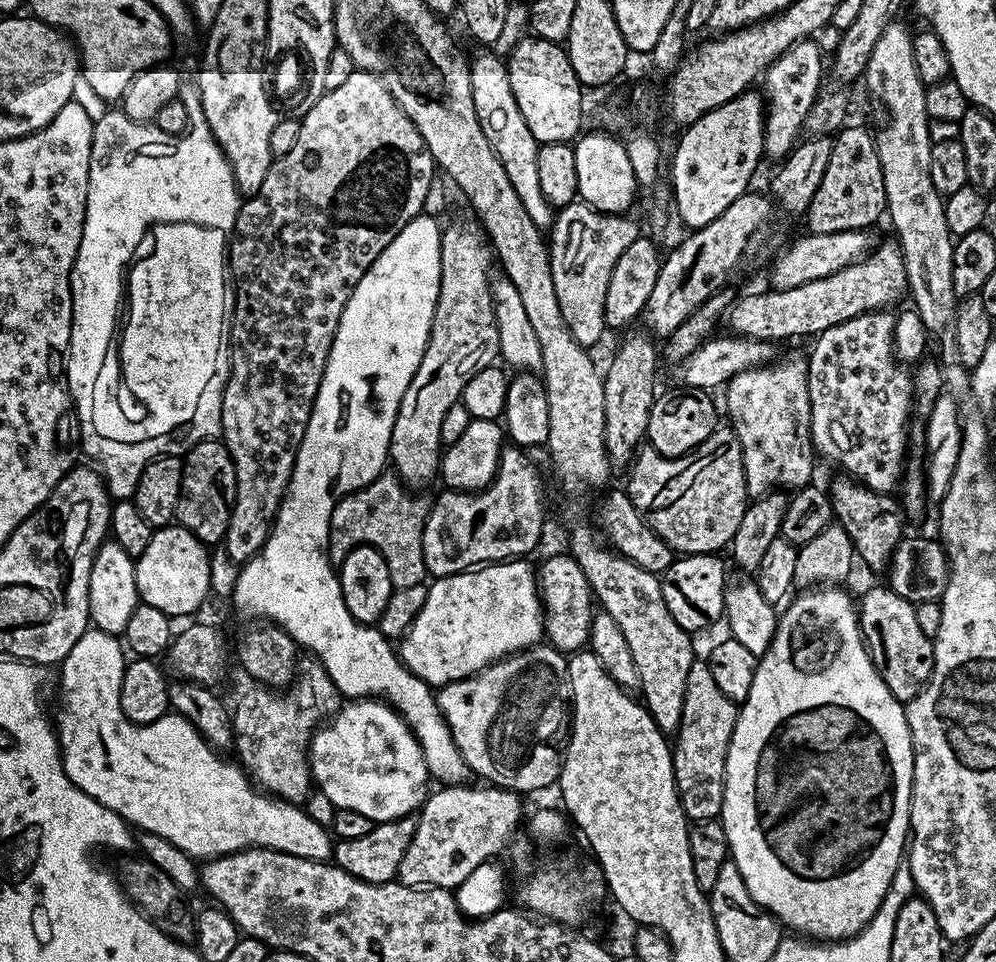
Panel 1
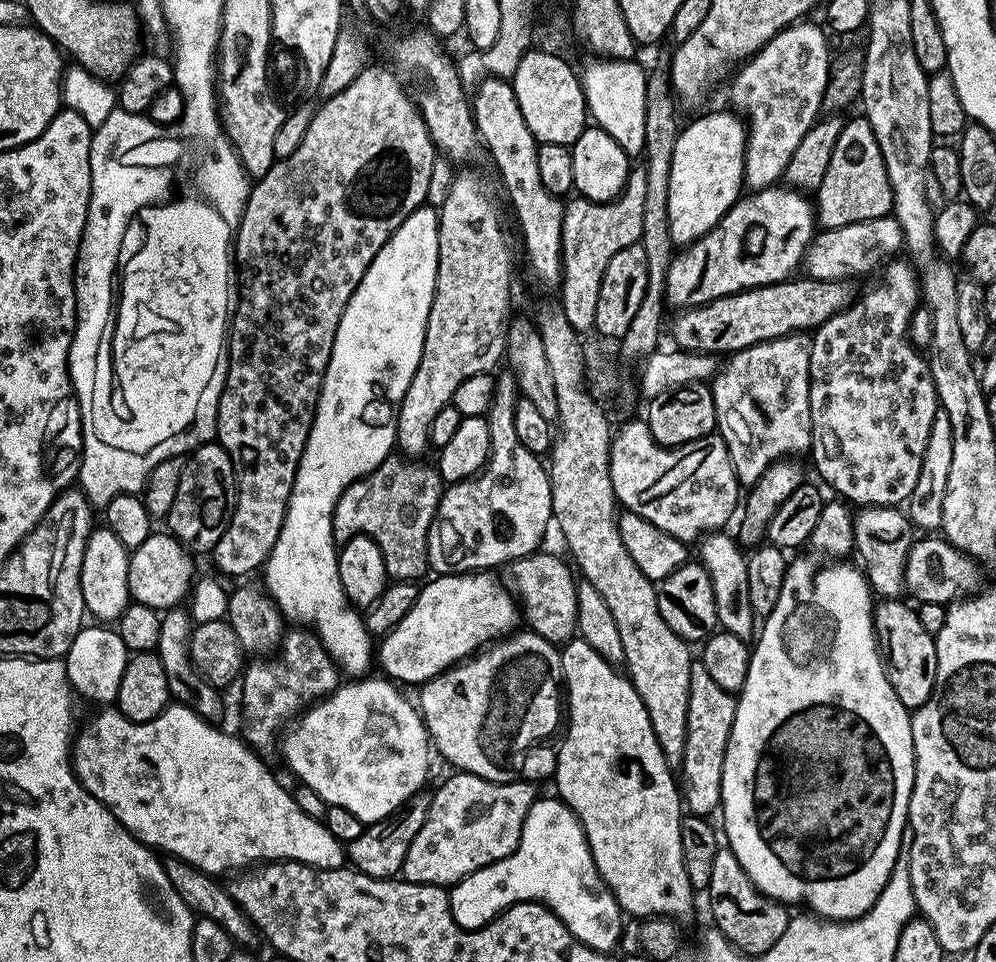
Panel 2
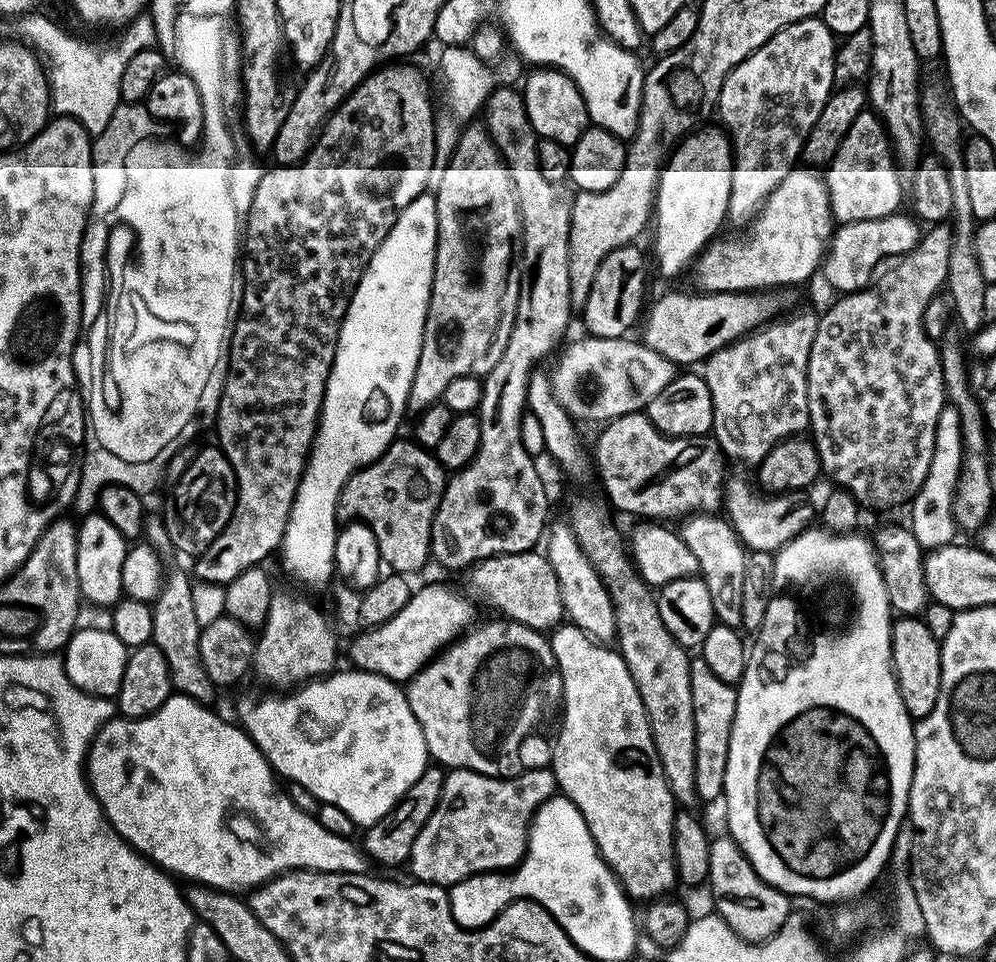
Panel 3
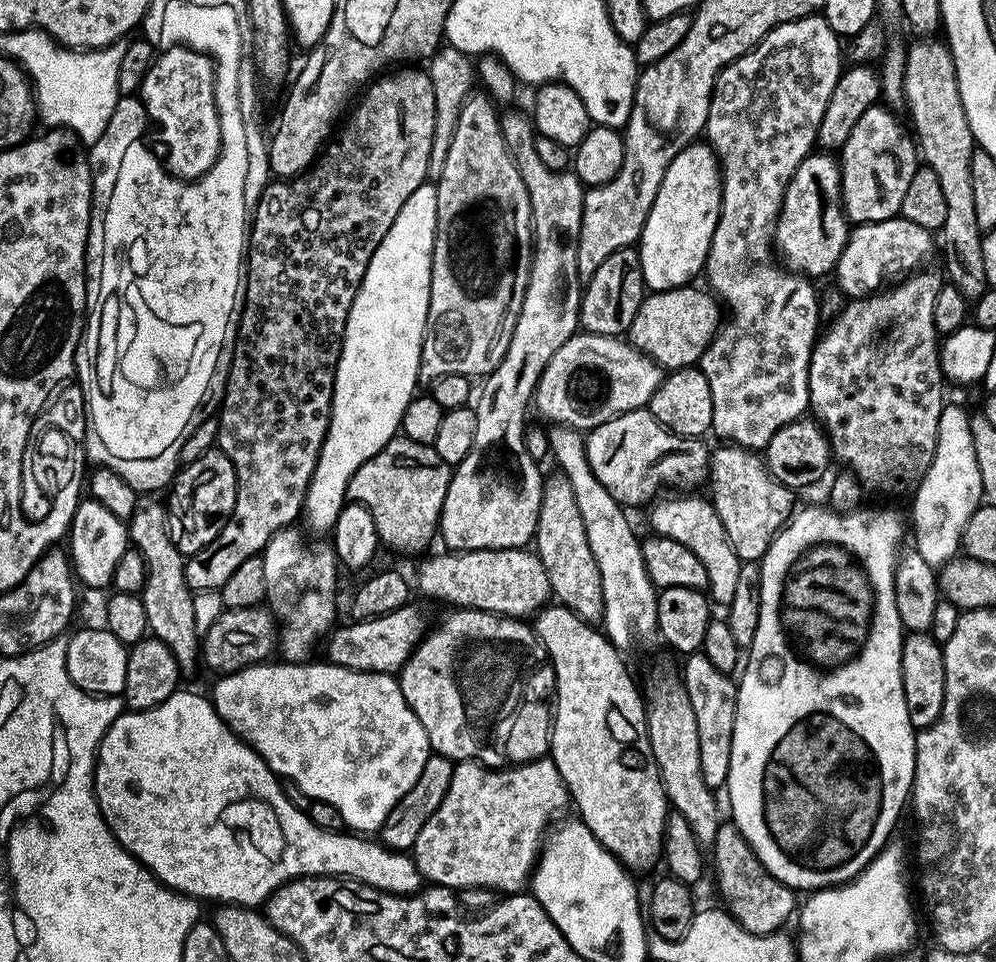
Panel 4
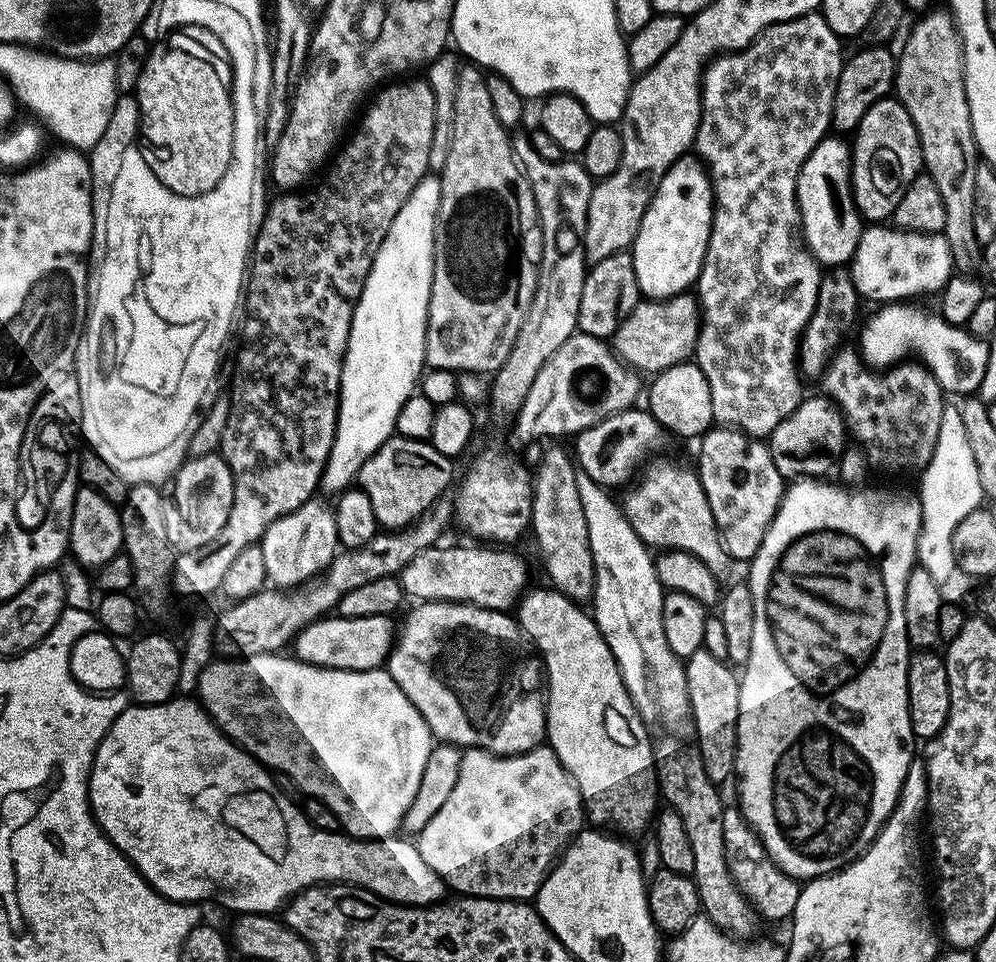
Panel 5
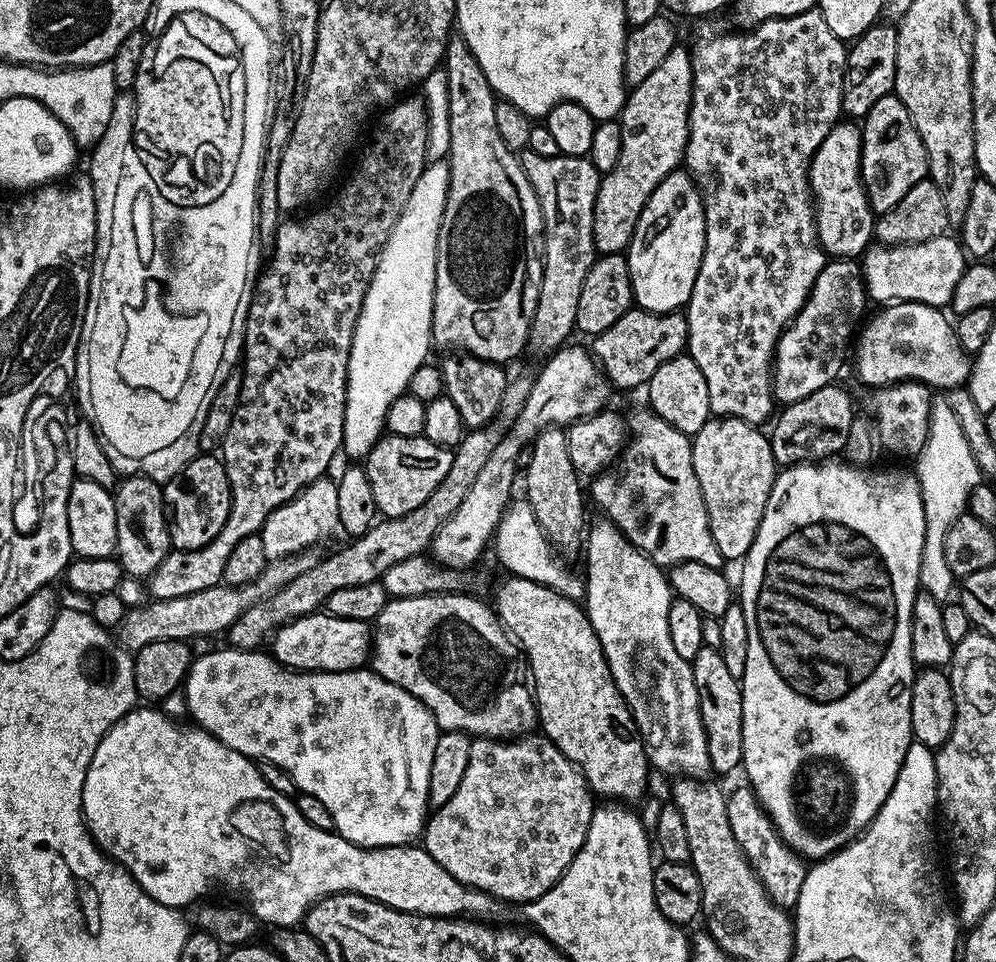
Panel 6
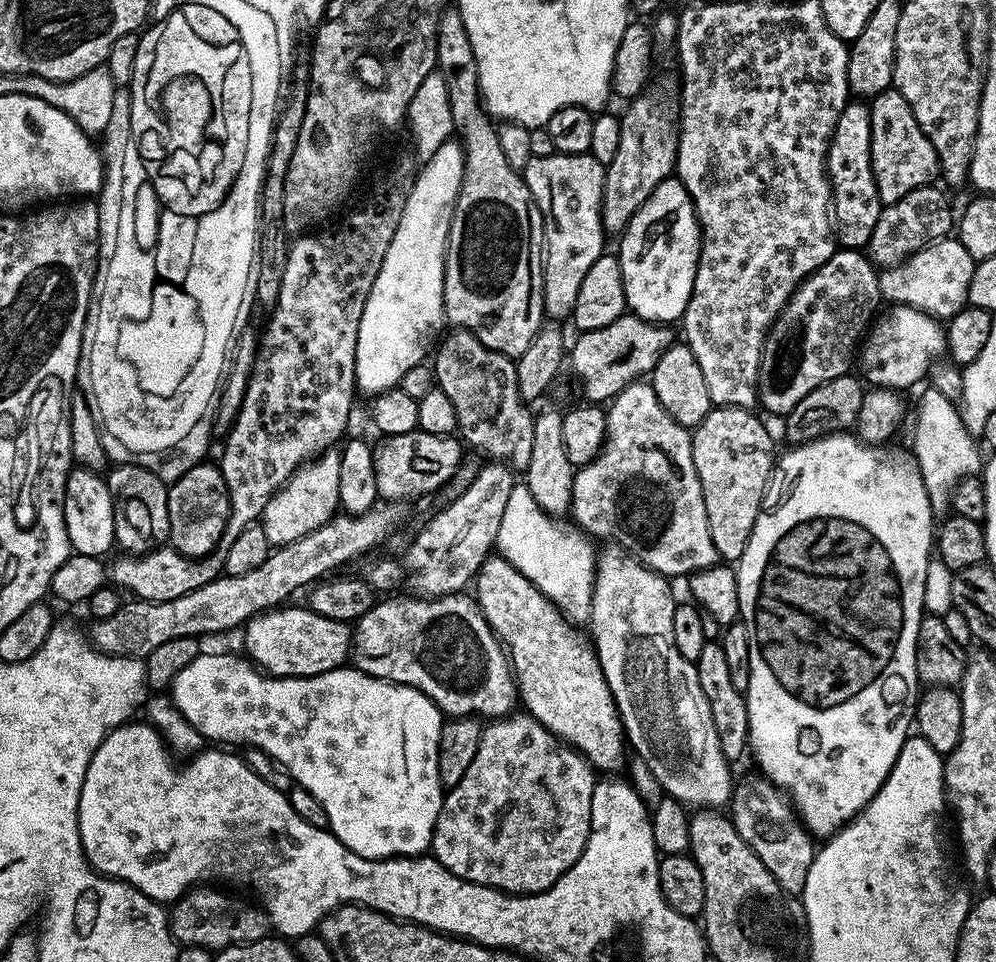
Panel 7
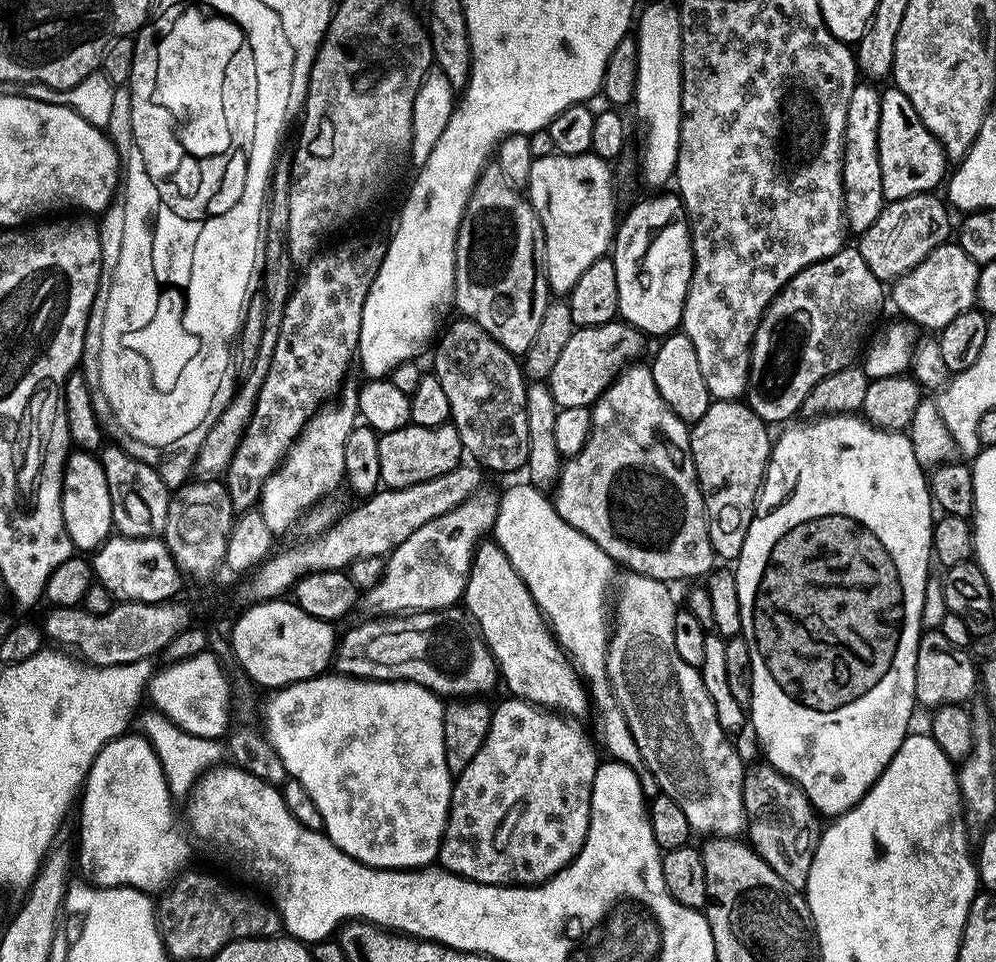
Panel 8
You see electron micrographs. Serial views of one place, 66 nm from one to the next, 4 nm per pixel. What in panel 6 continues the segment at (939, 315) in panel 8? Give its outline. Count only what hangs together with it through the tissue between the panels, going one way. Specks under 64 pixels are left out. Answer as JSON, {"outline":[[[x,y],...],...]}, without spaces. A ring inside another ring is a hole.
{"outline":[[[952,234],[936,236],[924,244],[872,246],[862,256],[864,289],[873,301],[912,301],[943,309],[951,305],[954,288],[966,267],[966,253]]]}

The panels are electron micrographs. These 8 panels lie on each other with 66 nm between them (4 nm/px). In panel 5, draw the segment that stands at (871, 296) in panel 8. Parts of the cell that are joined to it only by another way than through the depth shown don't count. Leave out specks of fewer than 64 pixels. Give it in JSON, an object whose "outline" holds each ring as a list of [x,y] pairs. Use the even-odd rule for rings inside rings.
{"outline":[[[833,267],[823,273],[814,314],[808,325],[804,327],[804,335],[800,338],[798,367],[805,377],[823,377],[833,352],[845,343],[844,335],[851,330],[860,304],[862,305],[862,300],[856,294],[851,271],[845,270],[843,267]]]}

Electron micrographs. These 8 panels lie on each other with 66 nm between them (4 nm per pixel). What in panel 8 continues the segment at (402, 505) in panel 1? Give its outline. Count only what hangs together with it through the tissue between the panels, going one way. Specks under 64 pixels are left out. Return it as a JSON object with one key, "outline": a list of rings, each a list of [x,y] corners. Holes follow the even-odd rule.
{"outline":[[[450,422],[440,424],[436,428],[409,423],[407,428],[385,432],[380,436],[378,466],[381,485],[384,488],[409,488],[418,482],[438,478],[438,474],[446,474],[458,467],[464,455],[458,430]]]}

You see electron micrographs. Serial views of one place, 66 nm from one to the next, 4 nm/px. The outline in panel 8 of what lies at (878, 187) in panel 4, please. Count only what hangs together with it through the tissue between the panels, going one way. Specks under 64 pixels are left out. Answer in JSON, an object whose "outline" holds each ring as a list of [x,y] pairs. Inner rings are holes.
{"outline":[[[894,86],[885,87],[880,93],[878,160],[882,162],[882,194],[885,201],[901,200],[936,190],[939,184],[941,187],[945,183],[950,168],[949,158],[938,138],[934,138],[934,134],[922,126],[918,110],[910,106],[910,98],[906,98],[906,94]]]}

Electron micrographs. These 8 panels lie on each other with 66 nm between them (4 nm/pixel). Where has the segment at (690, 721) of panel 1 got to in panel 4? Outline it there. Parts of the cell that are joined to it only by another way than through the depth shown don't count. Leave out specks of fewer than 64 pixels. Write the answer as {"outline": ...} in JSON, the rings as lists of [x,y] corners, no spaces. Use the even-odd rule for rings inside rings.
{"outline":[[[697,650],[685,660],[688,661],[684,664],[682,679],[686,686],[686,694],[690,694],[690,706],[694,710],[694,718],[698,718],[698,754],[702,761],[702,779],[706,781],[706,786],[710,786],[714,790],[720,790],[727,785],[728,775],[730,774],[730,746],[734,742],[734,718],[736,717],[736,689],[738,684],[729,673],[718,670],[718,666],[714,666],[714,662],[710,662],[710,658],[706,658],[703,651]]]}

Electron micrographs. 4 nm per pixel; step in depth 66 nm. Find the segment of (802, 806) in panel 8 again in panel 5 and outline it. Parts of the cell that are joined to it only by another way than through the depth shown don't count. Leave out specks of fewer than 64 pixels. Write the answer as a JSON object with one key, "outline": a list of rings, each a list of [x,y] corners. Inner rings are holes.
{"outline":[[[725,807],[722,814],[722,838],[724,839],[728,868],[732,871],[733,878],[736,879],[736,885],[752,901],[758,909],[759,915],[765,921],[787,921],[792,915],[794,906],[798,906],[801,881],[788,876],[772,861],[770,854],[764,848],[764,843],[758,838],[756,831],[750,827],[747,818],[740,813],[739,807]]]}

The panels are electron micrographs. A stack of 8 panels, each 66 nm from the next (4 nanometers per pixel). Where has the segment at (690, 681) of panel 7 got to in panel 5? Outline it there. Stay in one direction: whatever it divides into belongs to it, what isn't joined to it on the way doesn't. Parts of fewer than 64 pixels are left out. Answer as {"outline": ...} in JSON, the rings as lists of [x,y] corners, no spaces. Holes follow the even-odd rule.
{"outline":[[[577,471],[578,495],[582,501],[582,510],[586,513],[586,530],[590,534],[590,554],[594,558],[596,588],[592,592],[590,612],[596,621],[606,646],[618,662],[624,688],[630,694],[634,706],[640,712],[645,724],[664,728],[668,734],[684,734],[689,731],[692,718],[692,707],[686,690],[684,660],[675,656],[666,642],[666,630],[662,630],[662,602],[666,590],[658,582],[656,562],[648,545],[634,534],[634,526],[626,518],[623,507],[618,503],[609,489],[594,482],[585,472]]]}

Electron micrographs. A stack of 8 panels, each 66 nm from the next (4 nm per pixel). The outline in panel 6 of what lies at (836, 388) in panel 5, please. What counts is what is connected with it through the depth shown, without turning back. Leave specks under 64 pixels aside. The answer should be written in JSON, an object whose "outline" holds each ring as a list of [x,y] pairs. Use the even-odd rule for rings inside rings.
{"outline":[[[903,380],[897,384],[873,387],[868,393],[866,412],[876,422],[879,447],[896,456],[918,457],[930,434],[933,389],[919,380]]]}

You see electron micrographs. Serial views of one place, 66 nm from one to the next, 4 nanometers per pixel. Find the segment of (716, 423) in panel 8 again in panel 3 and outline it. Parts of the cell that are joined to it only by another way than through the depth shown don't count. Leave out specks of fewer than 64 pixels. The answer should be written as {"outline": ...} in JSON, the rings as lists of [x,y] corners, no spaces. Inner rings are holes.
{"outline":[[[729,479],[724,486],[723,511],[732,529],[738,533],[748,552],[771,552],[773,554],[785,548],[795,536],[805,532],[814,520],[814,508],[811,508],[800,494],[759,494],[752,496],[744,480]]]}

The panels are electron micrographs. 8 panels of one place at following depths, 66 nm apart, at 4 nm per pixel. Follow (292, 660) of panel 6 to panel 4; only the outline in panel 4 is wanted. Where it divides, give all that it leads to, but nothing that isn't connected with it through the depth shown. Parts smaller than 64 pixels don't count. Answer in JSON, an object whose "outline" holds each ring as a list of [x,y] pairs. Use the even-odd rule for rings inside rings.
{"outline":[[[405,606],[373,620],[358,620],[349,623],[349,628],[337,627],[326,640],[327,663],[353,668],[356,672],[399,673],[426,635],[424,616],[412,607]]]}

